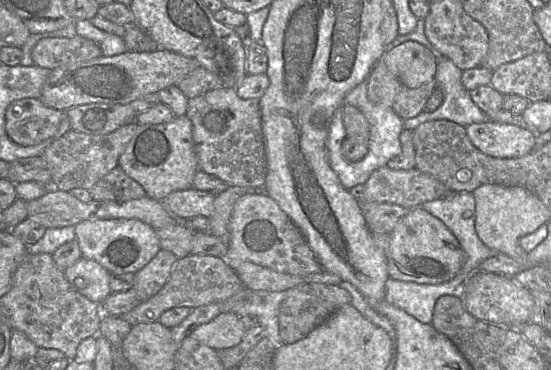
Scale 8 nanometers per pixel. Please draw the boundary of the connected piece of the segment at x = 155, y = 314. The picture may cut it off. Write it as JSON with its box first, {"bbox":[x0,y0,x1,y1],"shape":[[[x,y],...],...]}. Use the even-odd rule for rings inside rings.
{"bbox":[120,254,244,326],"shape":[[[189,254],[186,257],[178,258],[173,264],[170,276],[163,287],[151,298],[141,302],[127,313],[120,315],[131,326],[140,323],[151,323],[159,321],[161,314],[175,307],[196,308],[210,303],[228,299],[244,287],[238,274],[225,261],[224,257],[215,257],[201,254]]]}

